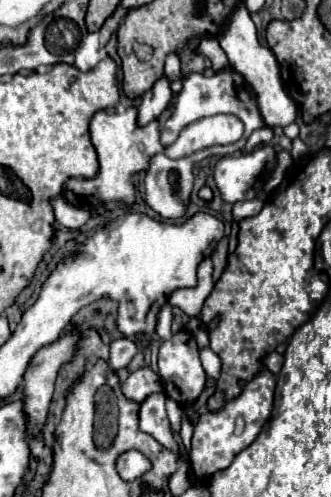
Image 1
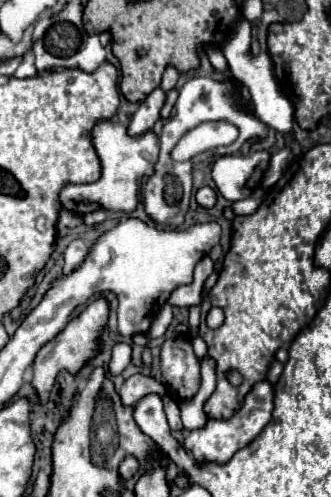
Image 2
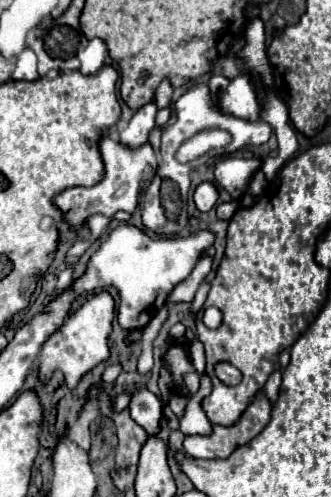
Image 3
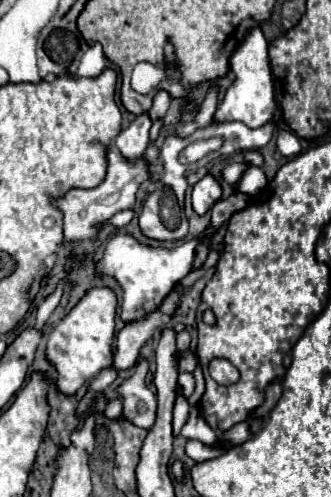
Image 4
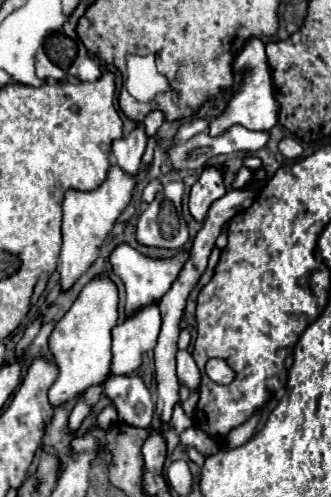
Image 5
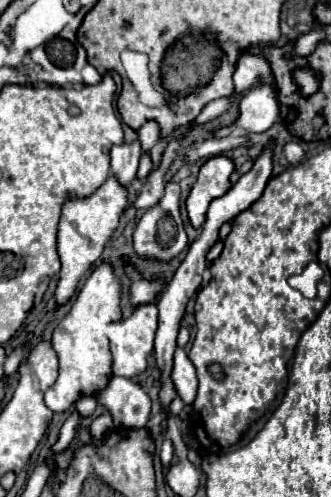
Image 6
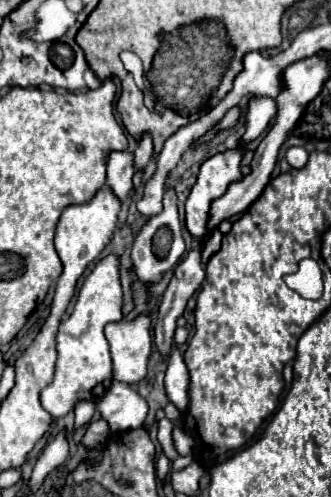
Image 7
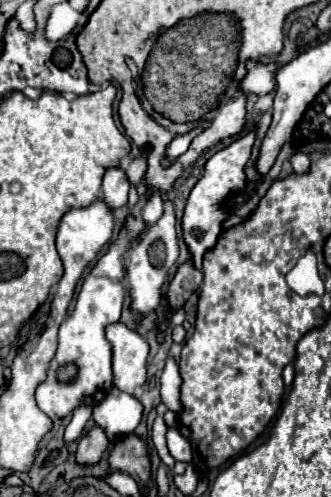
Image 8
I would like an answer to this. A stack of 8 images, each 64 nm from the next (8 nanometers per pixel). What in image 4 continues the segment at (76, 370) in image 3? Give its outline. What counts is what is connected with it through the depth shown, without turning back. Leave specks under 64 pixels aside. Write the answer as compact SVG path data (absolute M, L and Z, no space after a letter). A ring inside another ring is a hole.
M106 286L90 288L82 296L82 300L48 334L46 358L58 370L57 385L64 395L74 395L86 382L96 378L104 368L112 366L116 306L118 306L118 302L116 302L114 290L110 290Z

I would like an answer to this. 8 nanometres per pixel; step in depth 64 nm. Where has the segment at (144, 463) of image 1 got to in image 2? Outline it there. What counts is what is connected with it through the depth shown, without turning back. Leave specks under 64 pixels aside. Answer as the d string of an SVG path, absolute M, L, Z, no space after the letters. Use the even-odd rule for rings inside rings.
M134 456L124 458L124 462L120 464L120 476L122 476L122 478L132 478L136 472L138 472L138 462L136 462L136 458L134 458Z

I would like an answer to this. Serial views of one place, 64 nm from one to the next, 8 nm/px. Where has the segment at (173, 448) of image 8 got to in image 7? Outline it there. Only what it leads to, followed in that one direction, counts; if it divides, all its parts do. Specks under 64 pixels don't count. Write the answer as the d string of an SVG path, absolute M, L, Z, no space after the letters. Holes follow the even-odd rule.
M174 426L172 430L172 440L174 440L174 448L180 456L188 456L192 454L192 446L194 446L194 440L180 428L180 426Z

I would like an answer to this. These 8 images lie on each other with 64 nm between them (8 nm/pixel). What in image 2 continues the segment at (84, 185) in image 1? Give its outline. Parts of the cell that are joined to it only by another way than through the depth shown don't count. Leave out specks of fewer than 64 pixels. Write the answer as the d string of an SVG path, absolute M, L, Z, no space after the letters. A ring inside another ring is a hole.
M104 120L94 126L92 132L94 148L102 162L102 176L92 184L68 184L60 192L60 204L64 210L84 216L98 208L112 212L134 212L138 204L138 180L140 176L152 176L154 164L158 160L158 140L152 130L140 138L130 138L126 134L126 124Z

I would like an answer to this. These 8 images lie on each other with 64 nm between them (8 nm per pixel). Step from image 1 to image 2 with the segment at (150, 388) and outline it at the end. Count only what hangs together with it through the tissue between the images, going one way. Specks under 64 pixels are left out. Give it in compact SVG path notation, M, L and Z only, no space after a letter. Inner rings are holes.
M134 374L132 378L128 378L122 388L120 388L120 400L124 406L134 406L136 400L140 400L142 396L156 392L160 396L166 394L166 388L162 386L162 382L156 382L150 376L142 376L142 374Z

